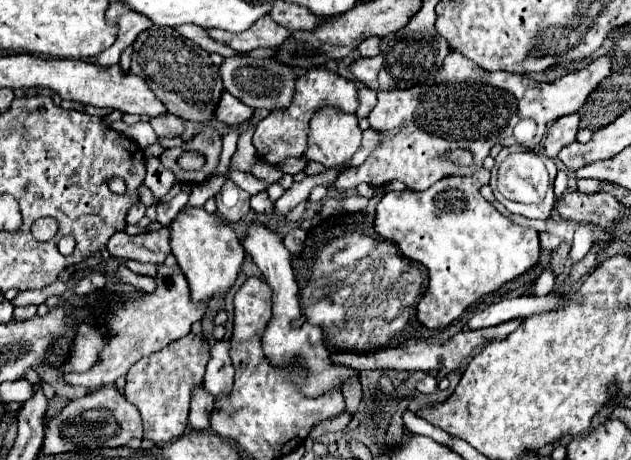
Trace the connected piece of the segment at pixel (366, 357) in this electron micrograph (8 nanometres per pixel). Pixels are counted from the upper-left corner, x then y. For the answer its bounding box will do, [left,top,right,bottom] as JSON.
[333,318,523,376]

